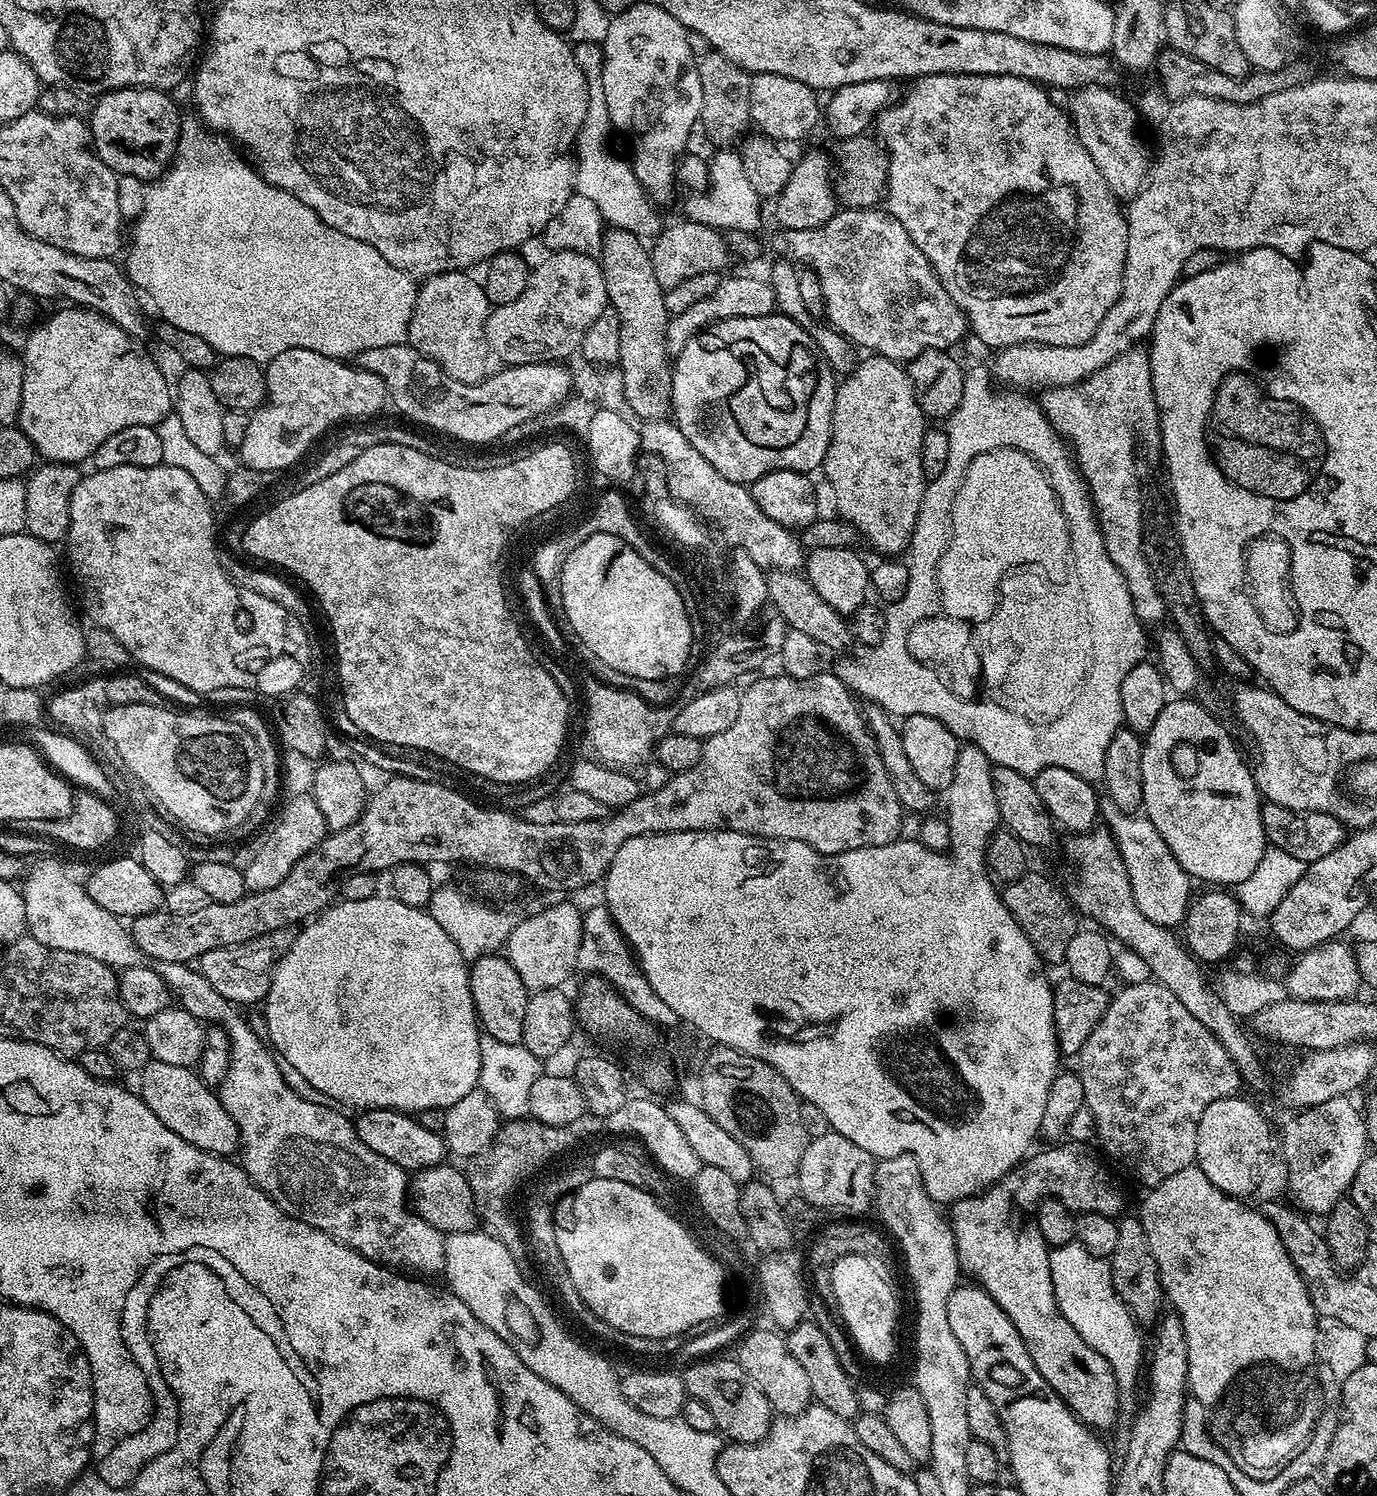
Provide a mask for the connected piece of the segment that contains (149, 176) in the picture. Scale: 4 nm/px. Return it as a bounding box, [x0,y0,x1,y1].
[90,88,182,182]

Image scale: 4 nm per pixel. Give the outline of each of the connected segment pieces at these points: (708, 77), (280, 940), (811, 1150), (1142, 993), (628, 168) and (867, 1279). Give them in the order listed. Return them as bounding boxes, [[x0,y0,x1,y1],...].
[[698,50,752,146],[198,930,293,1006],[794,1130,876,1214],[1078,982,1242,1186],[572,42,663,240],[828,1254,900,1364]]

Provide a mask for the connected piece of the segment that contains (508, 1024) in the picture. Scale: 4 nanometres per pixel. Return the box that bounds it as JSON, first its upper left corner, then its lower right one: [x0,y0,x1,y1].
[468,954,530,1044]

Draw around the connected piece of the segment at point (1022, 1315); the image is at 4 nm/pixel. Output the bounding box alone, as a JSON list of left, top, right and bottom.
[950,1142,1125,1430]

